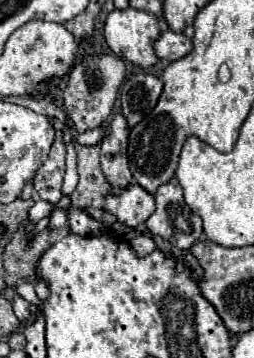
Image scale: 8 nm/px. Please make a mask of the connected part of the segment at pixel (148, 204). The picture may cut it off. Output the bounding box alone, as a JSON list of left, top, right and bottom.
[103,183,155,227]

